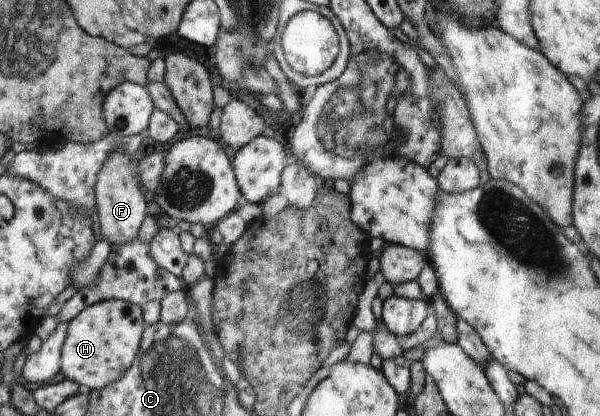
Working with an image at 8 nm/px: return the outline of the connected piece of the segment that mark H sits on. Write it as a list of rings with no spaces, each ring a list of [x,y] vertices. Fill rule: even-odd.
[[[108,299],[86,305],[69,322],[67,337],[61,348],[62,374],[90,391],[116,382],[132,366],[145,325],[143,309],[137,304],[122,299]]]

